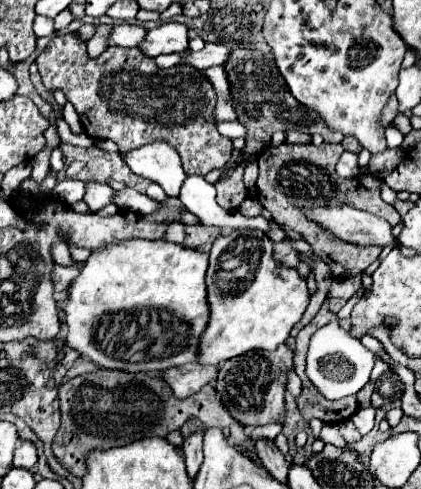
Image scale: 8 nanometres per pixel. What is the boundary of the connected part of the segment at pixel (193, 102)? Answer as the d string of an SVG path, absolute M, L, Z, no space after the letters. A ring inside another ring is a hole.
M73 33L55 35L47 49L37 57L39 75L47 91L61 89L67 101L75 107L83 131L95 139L113 141L121 153L137 149L139 145L147 145L151 141L167 141L183 161L183 169L187 175L207 175L211 169L223 169L231 157L233 145L231 139L221 137L215 129L215 91L213 85L193 67L175 65L171 69L159 69L153 59L143 57L143 53L133 47L107 47L99 59L89 59L85 43L77 39Z

